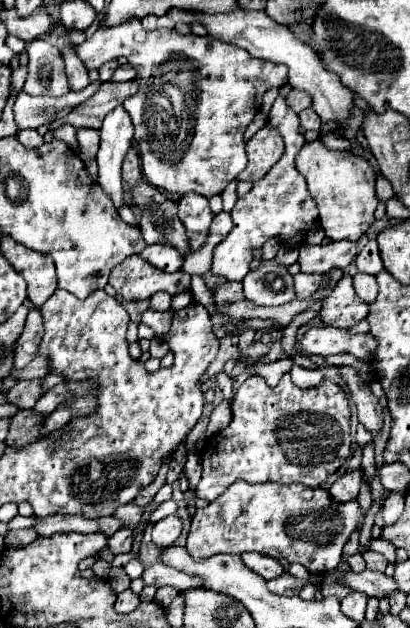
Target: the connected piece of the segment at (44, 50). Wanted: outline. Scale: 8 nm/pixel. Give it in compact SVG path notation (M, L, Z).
M36 40L28 46L28 78L22 90L30 96L62 96L68 92L62 52L54 44Z

